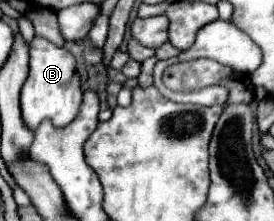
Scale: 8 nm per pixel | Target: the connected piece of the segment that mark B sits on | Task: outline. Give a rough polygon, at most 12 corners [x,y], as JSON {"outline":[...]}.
{"outline":[[44,37],[30,43],[22,117],[68,125],[80,109],[76,59]]}

